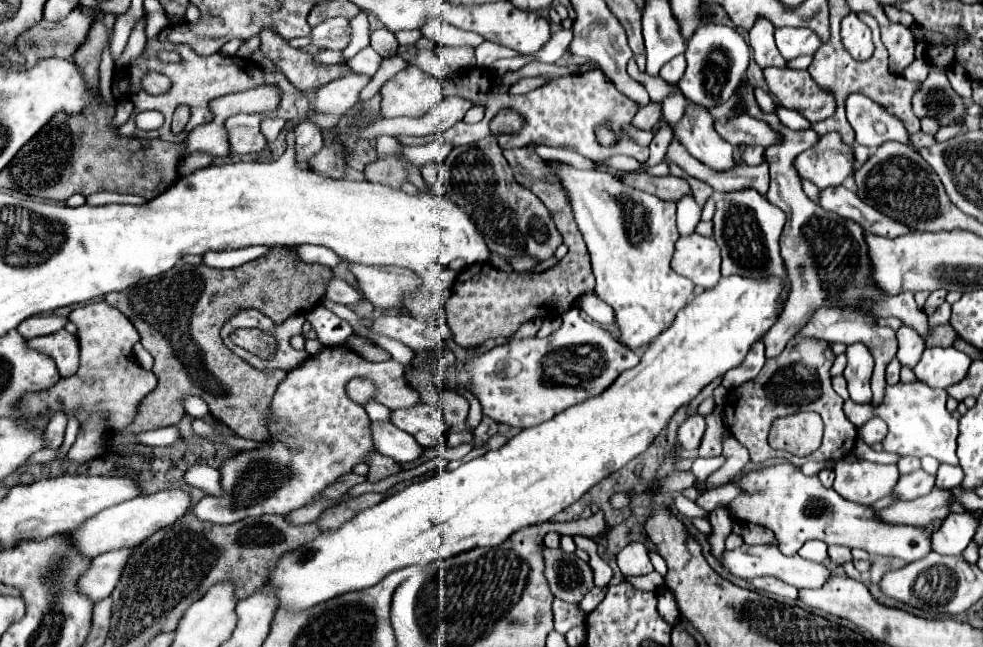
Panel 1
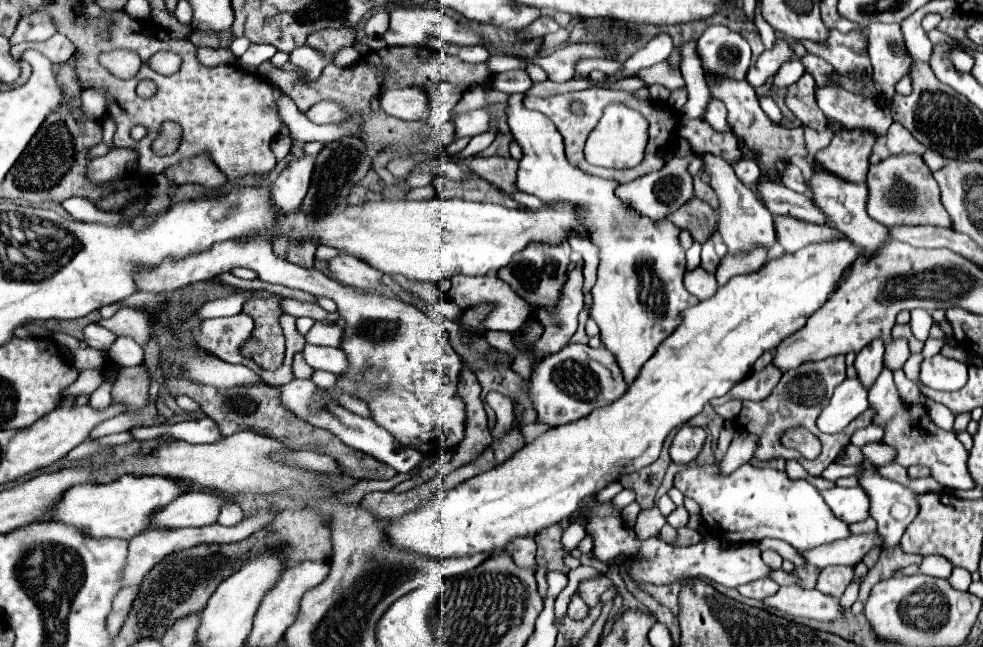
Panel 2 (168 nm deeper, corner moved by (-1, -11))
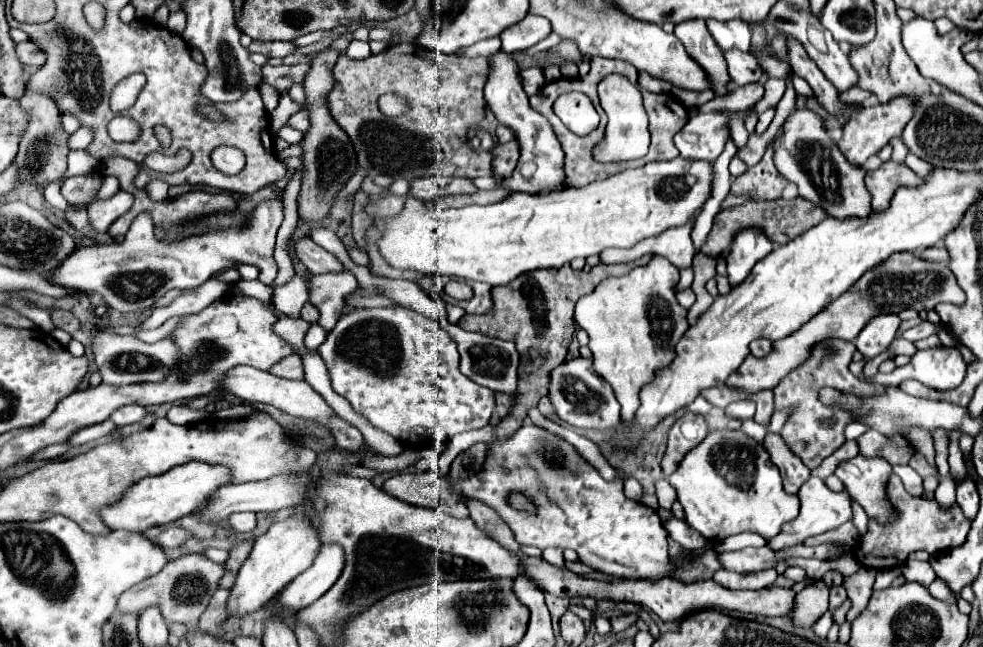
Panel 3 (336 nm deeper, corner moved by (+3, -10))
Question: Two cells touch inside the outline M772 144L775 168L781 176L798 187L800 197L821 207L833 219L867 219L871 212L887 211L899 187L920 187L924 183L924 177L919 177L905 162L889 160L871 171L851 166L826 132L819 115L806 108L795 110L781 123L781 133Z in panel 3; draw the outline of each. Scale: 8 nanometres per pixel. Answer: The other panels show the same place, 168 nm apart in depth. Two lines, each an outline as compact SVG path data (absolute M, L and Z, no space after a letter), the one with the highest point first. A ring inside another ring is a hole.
M806 108L795 110L781 123L781 133L772 144L775 168L785 180L798 187L800 197L821 207L824 214L833 219L867 219L871 216L872 196L864 181L865 168L851 166L844 159L817 113Z
M886 161L879 168L866 171L864 177L867 189L872 196L872 212L887 211L891 199L899 187L920 187L924 177L919 177L905 162Z

